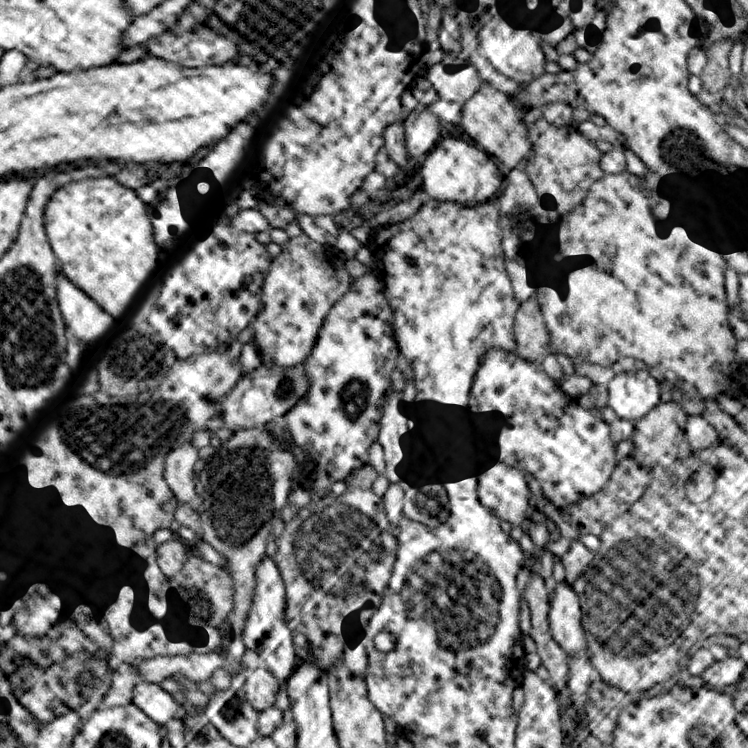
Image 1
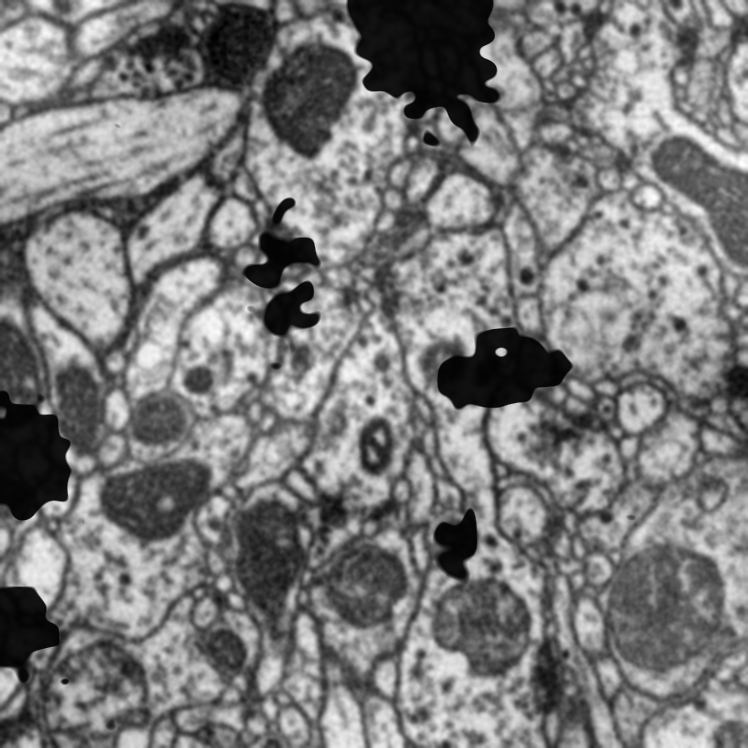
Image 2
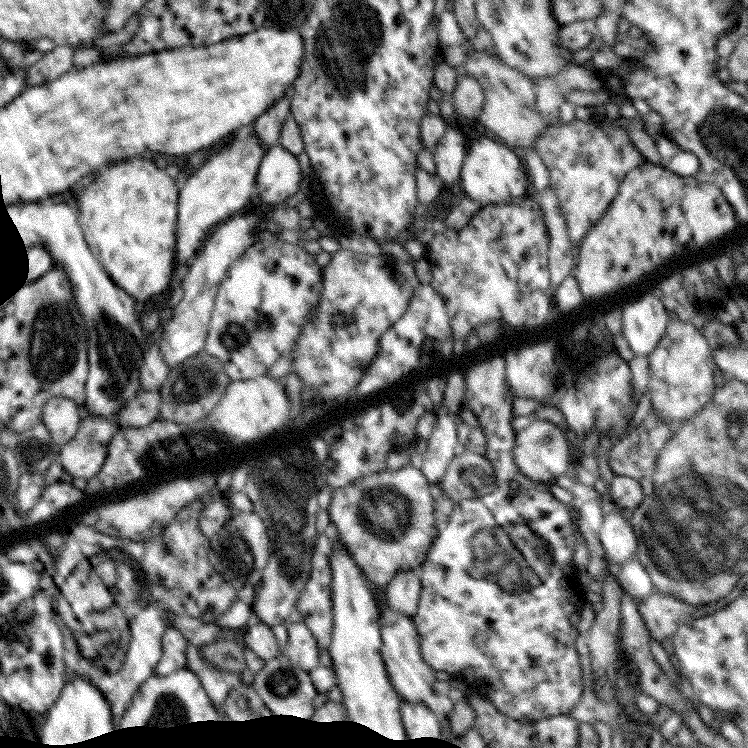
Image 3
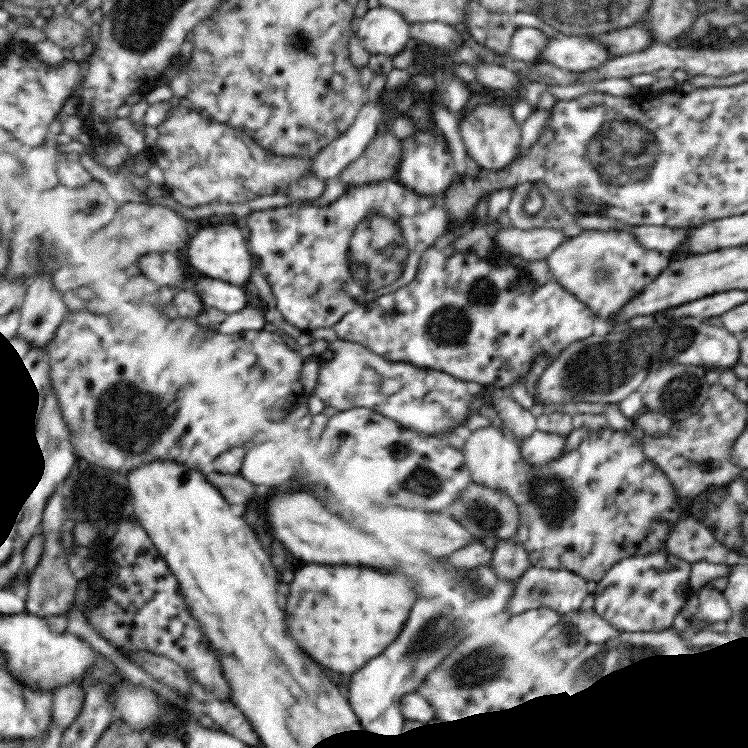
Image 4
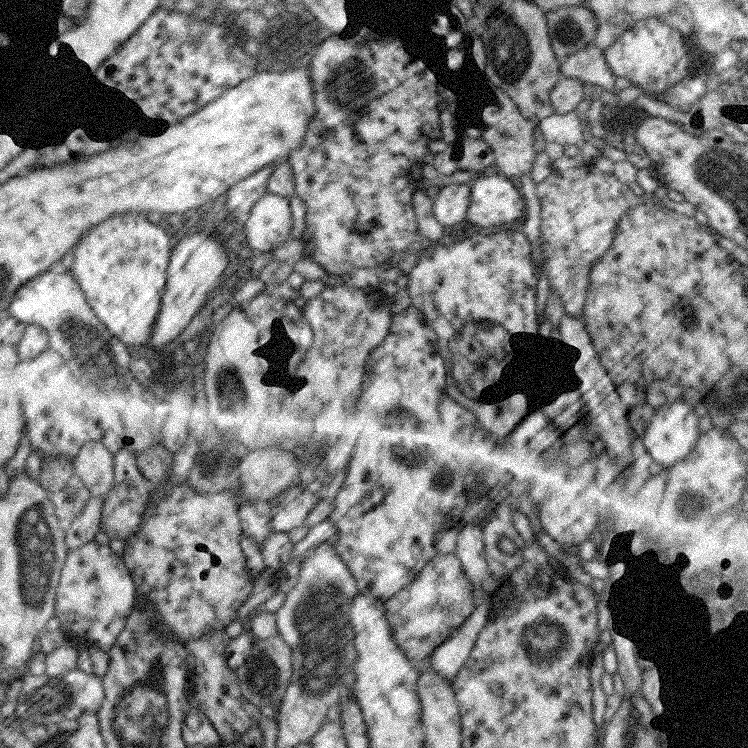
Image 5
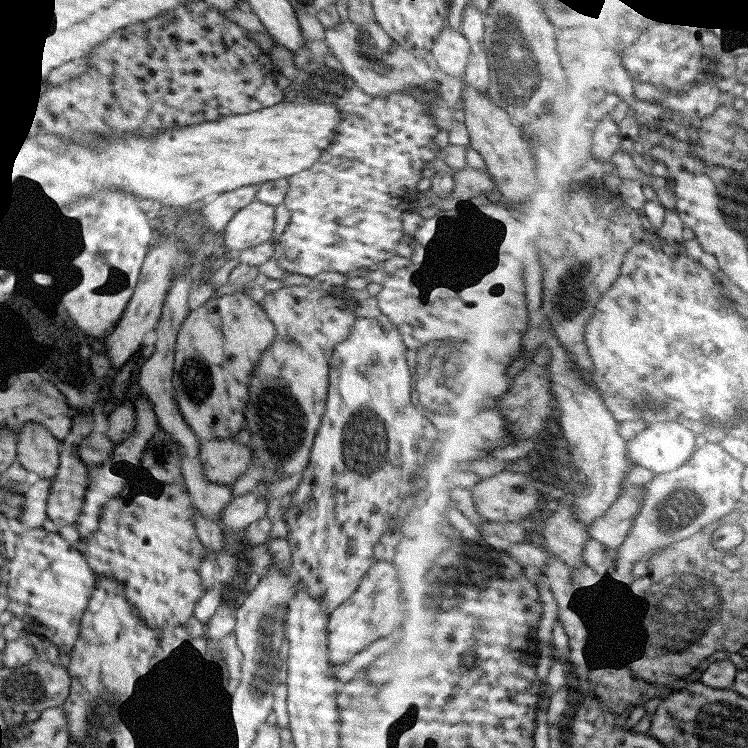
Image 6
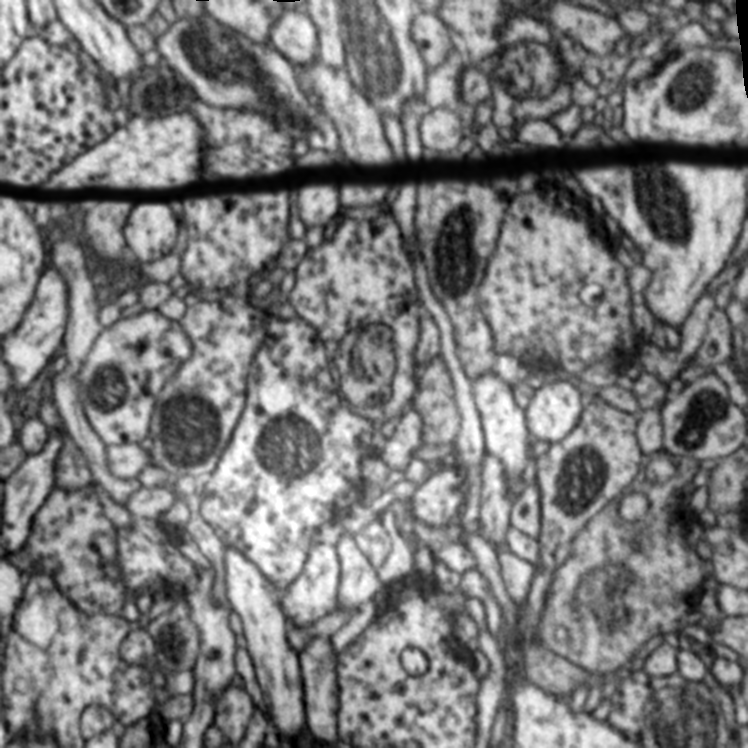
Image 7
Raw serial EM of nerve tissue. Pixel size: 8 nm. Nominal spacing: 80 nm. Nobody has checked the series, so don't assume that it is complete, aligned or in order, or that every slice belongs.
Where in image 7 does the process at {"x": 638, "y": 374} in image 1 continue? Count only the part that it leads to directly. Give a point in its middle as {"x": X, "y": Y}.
{"x": 552, "y": 413}

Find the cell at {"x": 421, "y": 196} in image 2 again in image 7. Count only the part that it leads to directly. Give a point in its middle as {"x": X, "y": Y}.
{"x": 320, "y": 199}

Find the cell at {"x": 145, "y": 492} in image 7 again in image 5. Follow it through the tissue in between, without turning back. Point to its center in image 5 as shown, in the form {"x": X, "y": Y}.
{"x": 292, "y": 515}

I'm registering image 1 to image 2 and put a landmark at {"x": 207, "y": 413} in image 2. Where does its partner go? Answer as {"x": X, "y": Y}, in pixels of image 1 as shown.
{"x": 181, "y": 355}

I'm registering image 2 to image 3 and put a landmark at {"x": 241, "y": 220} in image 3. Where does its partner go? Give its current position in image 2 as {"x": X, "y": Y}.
{"x": 194, "y": 265}

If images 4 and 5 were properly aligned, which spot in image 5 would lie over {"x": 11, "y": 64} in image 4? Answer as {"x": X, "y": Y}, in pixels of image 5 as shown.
{"x": 691, "y": 51}

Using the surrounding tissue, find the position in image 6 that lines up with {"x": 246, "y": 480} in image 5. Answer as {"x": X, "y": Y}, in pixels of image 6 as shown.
{"x": 208, "y": 468}

